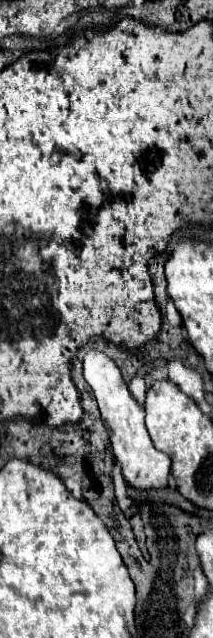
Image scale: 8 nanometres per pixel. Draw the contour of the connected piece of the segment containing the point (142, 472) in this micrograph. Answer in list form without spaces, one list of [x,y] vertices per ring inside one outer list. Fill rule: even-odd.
[[[88,350],[84,356],[84,378],[96,396],[96,402],[98,402],[98,408],[102,414],[102,422],[110,436],[112,452],[122,466],[122,474],[124,474],[126,482],[140,490],[164,488],[168,484],[170,458],[164,452],[154,448],[150,434],[144,426],[144,408],[132,398],[128,384],[124,382],[114,360],[108,358],[104,352]]]

